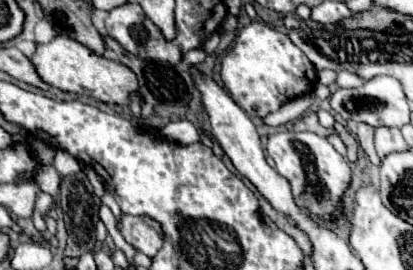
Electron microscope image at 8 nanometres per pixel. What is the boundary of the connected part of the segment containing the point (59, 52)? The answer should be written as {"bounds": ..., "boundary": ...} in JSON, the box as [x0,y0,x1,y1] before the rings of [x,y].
{"bounds":[30,36,138,106],"boundary":[[[56,36],[46,44],[36,44],[36,52],[30,56],[30,62],[34,62],[38,76],[46,84],[60,88],[64,92],[96,98],[104,104],[128,106],[130,92],[138,90],[138,80],[130,68],[94,54],[90,48],[82,46],[80,42],[74,42],[68,36]]]}

